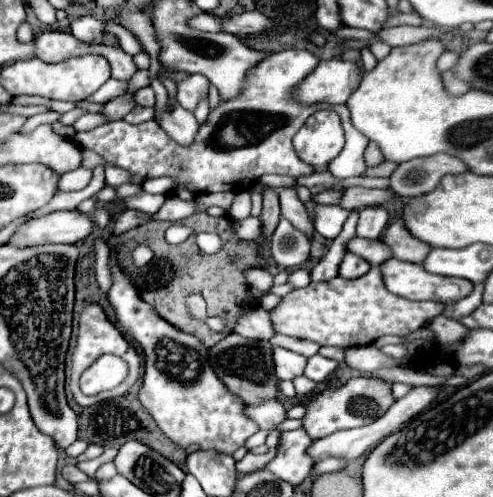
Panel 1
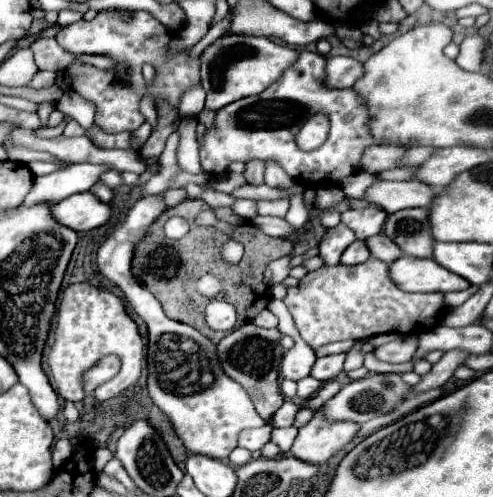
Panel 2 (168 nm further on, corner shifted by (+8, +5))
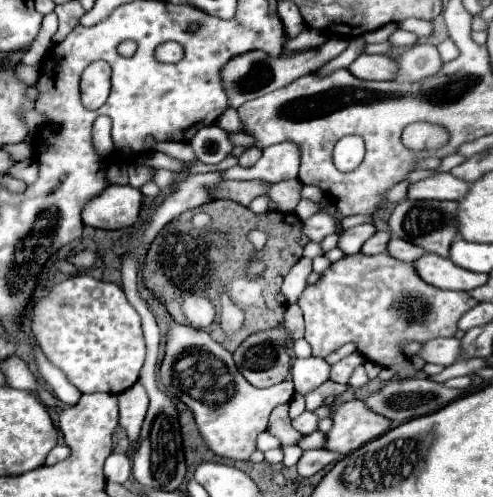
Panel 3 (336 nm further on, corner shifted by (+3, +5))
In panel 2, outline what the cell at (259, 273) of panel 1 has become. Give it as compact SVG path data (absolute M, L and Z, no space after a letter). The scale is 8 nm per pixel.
M292 254L290 256L282 256L282 258L278 258L278 260L268 264L268 268L264 270L264 278L266 278L268 286L274 286L274 284L282 282L284 278L288 278L288 274L292 270L290 260L292 260Z

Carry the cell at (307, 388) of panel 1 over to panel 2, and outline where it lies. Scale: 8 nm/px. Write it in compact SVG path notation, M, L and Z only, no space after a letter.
M312 376L300 380L300 382L298 382L298 398L300 398L300 400L312 398L312 396L320 390L320 386L322 386L322 382L316 380L316 378L312 378Z

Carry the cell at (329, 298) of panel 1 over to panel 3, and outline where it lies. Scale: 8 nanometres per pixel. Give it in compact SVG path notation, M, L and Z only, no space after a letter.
M387 252L365 256L365 254L353 254L345 256L337 262L333 262L319 278L317 284L307 286L301 294L297 306L301 306L305 316L305 340L313 348L313 356L325 358L327 354L335 352L347 342L355 342L357 348L375 364L379 366L395 366L399 368L399 378L403 376L415 376L415 370L405 366L405 354L399 348L401 340L417 340L427 342L431 338L439 336L453 336L457 332L457 320L465 310L473 308L477 300L473 300L467 292L451 292L451 290L439 290L435 286L429 286L417 278L413 264L405 264L401 260L391 258Z

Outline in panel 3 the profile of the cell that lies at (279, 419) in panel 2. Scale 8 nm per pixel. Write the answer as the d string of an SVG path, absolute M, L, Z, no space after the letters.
M305 410L301 416L297 416L295 420L291 420L293 428L295 428L297 432L301 432L301 434L311 434L311 432L315 432L315 430L317 430L317 422L319 422L319 418L317 418L313 412L309 412L309 410Z

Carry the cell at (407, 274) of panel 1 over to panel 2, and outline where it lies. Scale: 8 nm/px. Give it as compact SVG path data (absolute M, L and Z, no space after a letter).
M402 256L390 264L392 280L406 292L454 292L466 290L470 286L468 280L444 270L432 258L414 258Z

